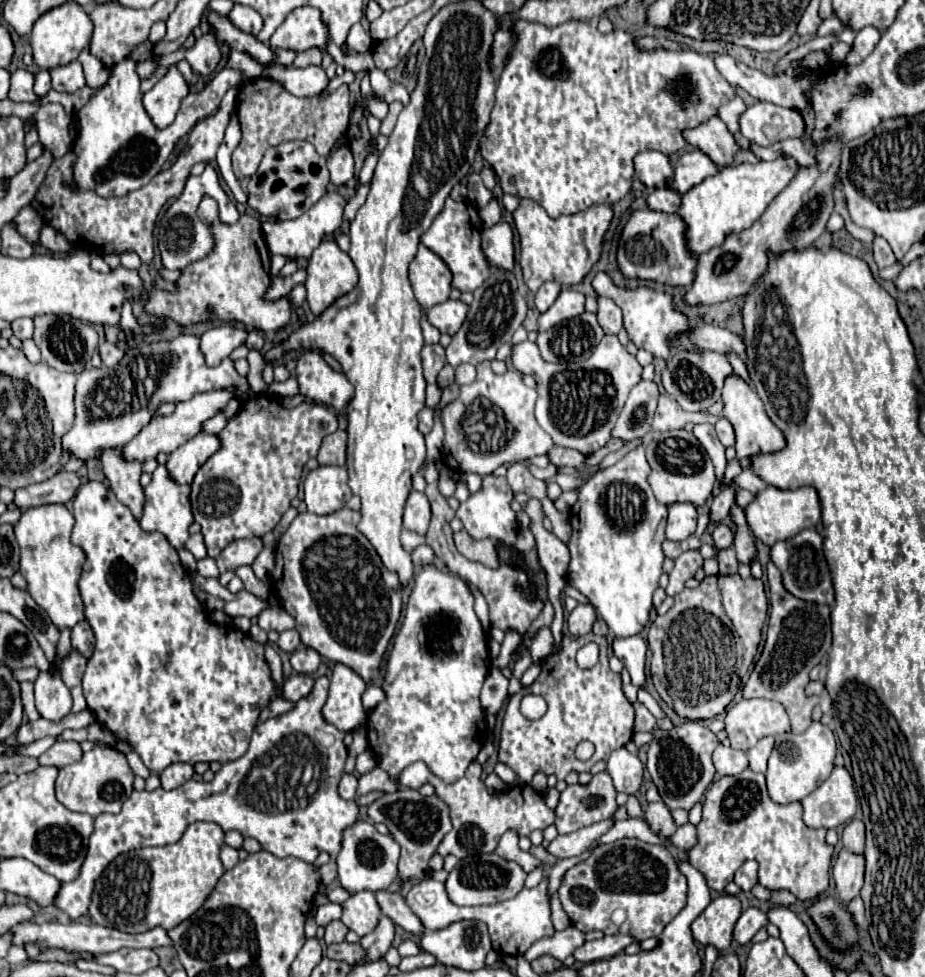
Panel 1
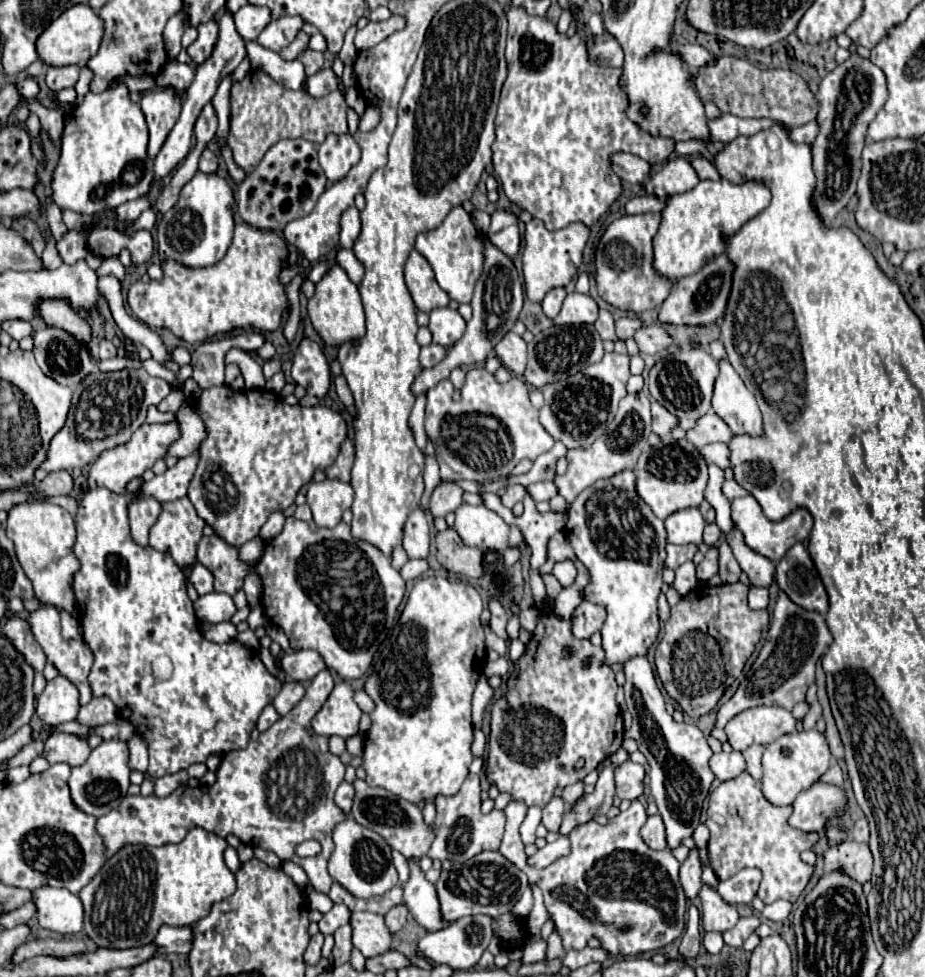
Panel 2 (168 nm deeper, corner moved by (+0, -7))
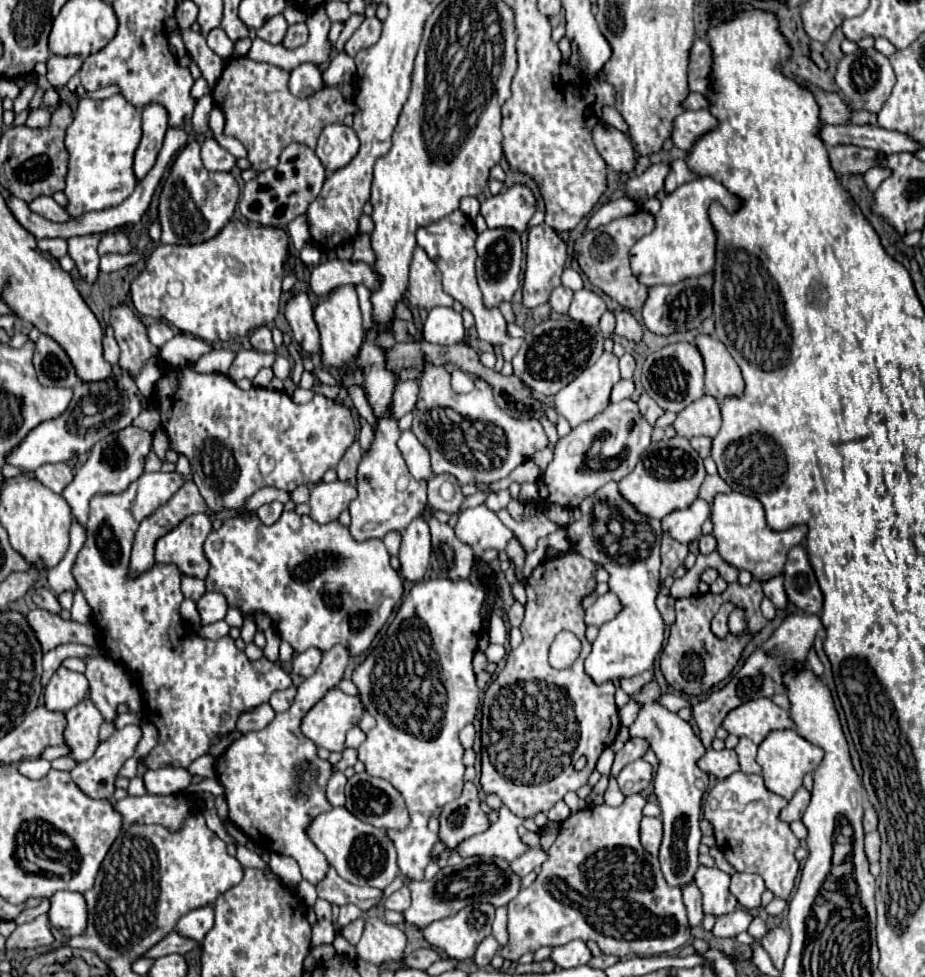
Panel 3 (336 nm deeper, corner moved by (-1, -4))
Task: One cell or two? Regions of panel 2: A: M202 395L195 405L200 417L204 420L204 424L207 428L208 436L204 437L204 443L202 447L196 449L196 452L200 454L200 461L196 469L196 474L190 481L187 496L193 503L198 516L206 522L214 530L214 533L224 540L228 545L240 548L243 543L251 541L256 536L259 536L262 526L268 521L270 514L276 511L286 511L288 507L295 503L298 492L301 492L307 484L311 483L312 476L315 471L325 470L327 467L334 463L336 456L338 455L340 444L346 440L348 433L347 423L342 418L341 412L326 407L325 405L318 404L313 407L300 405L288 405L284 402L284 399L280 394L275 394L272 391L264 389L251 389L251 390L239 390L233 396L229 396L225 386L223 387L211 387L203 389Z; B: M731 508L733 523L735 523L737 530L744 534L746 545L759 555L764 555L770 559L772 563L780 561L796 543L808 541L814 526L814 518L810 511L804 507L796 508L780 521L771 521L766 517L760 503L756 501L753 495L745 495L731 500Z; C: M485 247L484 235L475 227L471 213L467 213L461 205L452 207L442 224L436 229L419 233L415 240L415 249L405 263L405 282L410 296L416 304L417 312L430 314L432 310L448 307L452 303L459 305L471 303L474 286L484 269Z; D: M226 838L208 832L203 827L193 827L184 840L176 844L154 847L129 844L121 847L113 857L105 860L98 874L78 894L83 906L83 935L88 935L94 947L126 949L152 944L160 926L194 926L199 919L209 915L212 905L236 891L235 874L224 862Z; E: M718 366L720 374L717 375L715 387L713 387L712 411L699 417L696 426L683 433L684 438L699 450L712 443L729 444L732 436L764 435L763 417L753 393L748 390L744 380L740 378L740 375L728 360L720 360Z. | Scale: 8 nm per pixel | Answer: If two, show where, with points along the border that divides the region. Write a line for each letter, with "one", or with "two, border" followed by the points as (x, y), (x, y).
A: one
B: one
C: two, border (415, 249), (430, 265), (435, 281), (452, 302)
D: one
E: two, border (711, 411), (731, 430), (733, 435)

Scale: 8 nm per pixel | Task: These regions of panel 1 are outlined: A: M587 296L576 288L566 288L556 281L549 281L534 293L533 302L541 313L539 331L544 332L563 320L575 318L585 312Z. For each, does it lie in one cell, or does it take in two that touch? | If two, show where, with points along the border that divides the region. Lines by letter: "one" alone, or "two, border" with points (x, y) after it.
A: two, border (564, 288), (559, 292), (555, 300), (541, 313)

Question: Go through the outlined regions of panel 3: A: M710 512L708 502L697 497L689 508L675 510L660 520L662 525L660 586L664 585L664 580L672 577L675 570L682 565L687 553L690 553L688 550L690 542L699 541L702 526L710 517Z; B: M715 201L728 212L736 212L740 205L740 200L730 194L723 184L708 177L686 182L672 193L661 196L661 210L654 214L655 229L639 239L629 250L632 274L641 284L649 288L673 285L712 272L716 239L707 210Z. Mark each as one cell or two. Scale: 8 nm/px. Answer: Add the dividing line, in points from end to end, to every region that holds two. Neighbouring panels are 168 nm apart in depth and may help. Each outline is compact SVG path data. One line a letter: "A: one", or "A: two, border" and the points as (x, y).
A: two, border (662, 533), (668, 533), (687, 545)
B: one

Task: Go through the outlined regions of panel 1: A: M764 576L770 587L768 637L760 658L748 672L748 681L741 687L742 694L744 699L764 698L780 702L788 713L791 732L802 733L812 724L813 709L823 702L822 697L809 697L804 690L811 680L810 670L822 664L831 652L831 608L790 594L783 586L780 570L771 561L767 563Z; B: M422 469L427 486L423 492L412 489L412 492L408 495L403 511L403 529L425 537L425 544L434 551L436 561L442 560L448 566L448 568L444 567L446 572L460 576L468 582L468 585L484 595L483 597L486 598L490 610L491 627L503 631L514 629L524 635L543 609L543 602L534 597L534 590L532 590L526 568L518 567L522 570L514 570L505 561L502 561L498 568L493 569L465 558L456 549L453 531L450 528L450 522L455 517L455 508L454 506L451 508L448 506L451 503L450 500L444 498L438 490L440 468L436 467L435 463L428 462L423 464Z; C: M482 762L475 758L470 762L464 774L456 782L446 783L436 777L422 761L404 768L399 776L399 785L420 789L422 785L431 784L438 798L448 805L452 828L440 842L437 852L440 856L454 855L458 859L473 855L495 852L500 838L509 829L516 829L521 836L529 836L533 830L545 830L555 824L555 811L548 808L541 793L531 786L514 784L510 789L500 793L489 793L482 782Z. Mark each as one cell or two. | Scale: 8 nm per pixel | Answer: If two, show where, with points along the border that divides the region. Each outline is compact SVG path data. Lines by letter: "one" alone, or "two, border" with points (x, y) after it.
A: one
B: two, border (425, 491), (425, 496), (430, 506), (430, 518), (425, 536)
C: one

